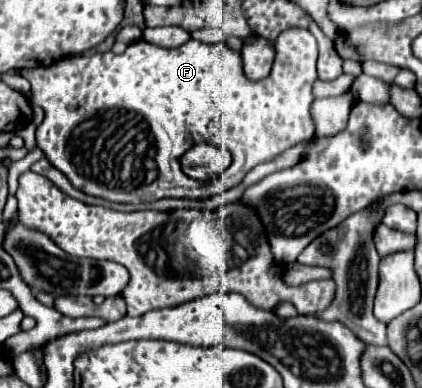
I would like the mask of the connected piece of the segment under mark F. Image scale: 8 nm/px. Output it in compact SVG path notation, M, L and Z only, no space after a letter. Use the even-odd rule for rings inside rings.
M289 29L285 33L279 35L277 39L277 53L275 53L275 63L271 69L271 75L263 81L247 81L247 77L243 75L243 65L241 65L241 55L235 53L233 49L227 47L227 43L217 43L217 45L207 45L195 39L189 39L185 45L177 47L177 49L165 49L165 47L157 47L153 43L147 41L137 41L131 43L125 53L115 55L113 51L107 53L95 53L95 55L81 55L81 57L65 57L61 61L55 61L53 65L47 67L35 67L35 69L21 69L19 73L31 83L31 105L37 105L45 111L45 119L43 123L37 127L37 145L43 149L45 157L49 159L49 163L53 167L57 167L59 171L63 171L69 181L73 183L73 187L81 189L87 195L95 195L95 197L103 197L107 201L117 201L117 203L141 203L141 201L153 201L153 199L161 199L161 197L187 197L187 199L203 200L203 197L213 197L219 195L223 191L227 191L238 185L249 169L253 169L259 163L271 161L275 159L279 153L311 139L315 135L315 125L313 125L313 117L311 117L311 105L315 101L313 97L313 83L317 81L316 63L318 59L318 46L316 39L307 29ZM205 141L205 143L213 143L213 145L227 145L227 149L233 155L233 161L229 165L229 169L217 177L215 181L193 181L189 179L179 165L179 157L191 149L195 143Z

